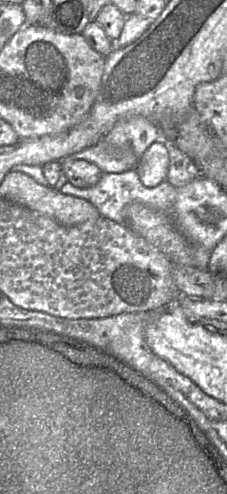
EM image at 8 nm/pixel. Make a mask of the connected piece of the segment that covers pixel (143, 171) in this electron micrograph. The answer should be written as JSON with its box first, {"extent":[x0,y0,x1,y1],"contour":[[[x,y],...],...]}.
{"extent":[137,140,169,187],"contour":[[[163,140],[151,144],[140,157],[137,171],[146,187],[156,187],[166,180],[169,153]]]}

